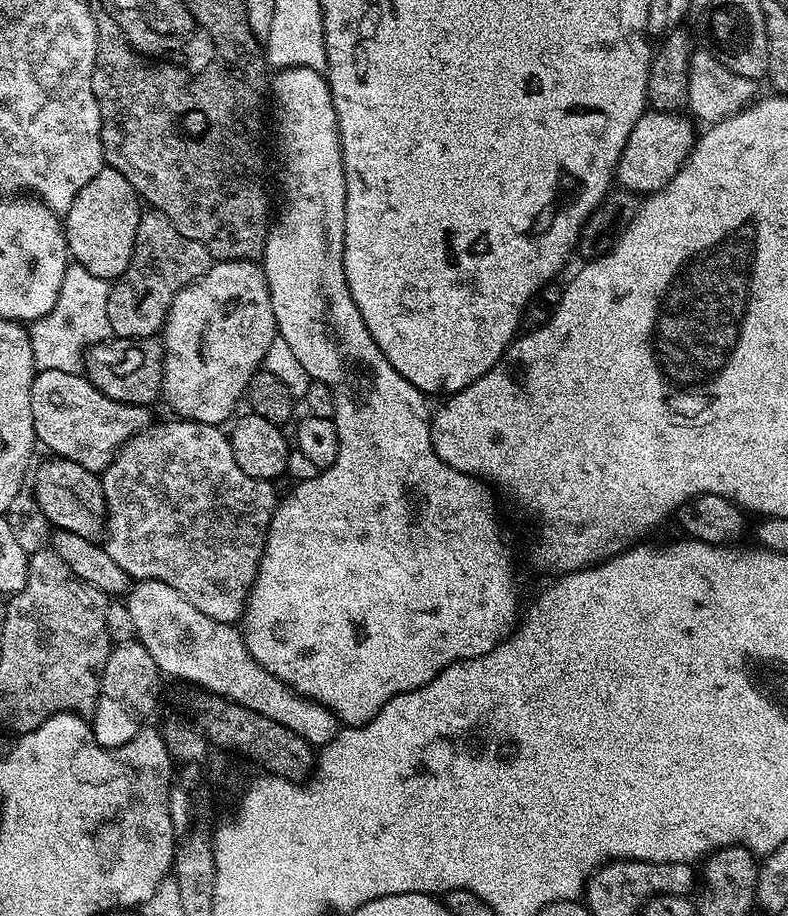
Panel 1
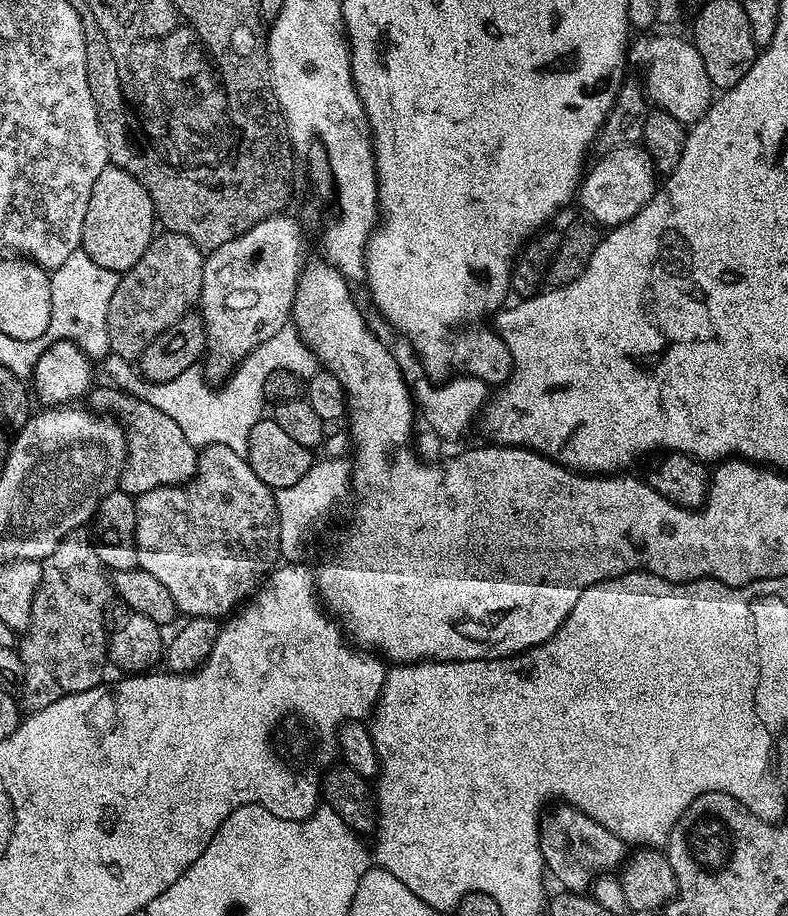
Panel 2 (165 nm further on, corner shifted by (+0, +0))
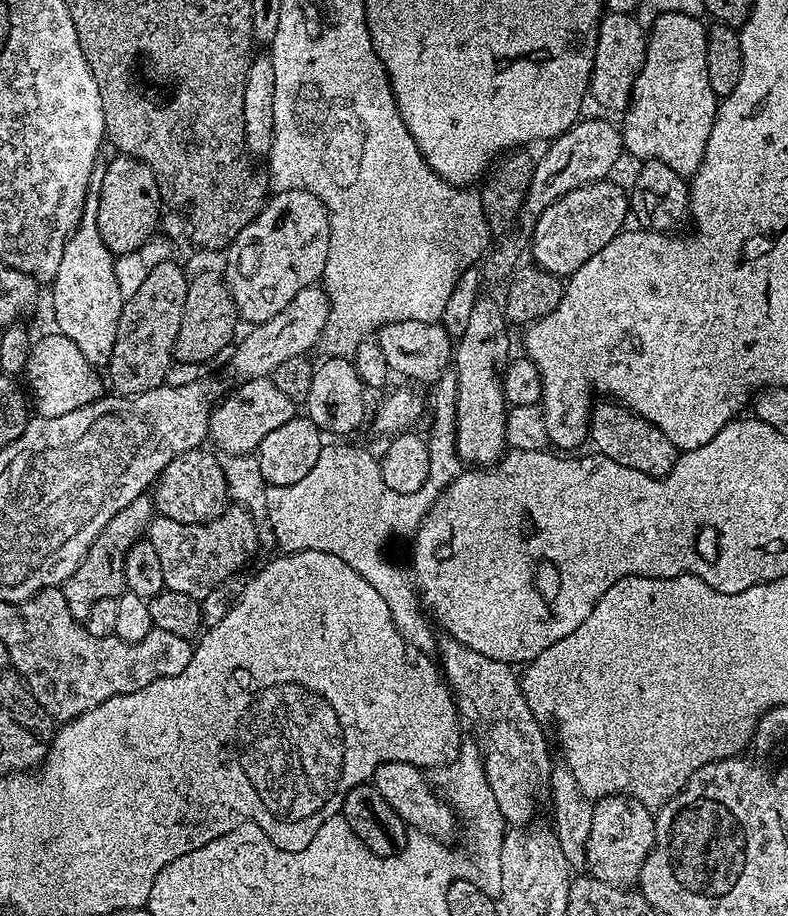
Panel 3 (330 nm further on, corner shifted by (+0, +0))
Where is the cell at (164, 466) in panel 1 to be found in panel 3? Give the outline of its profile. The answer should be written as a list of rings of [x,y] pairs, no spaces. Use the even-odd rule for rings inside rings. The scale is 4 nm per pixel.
[[[229,506],[218,518],[205,524],[174,522],[174,518],[157,515],[148,527],[146,538],[162,561],[164,587],[169,592],[202,598],[226,578],[237,575],[260,544],[258,522],[246,509]]]

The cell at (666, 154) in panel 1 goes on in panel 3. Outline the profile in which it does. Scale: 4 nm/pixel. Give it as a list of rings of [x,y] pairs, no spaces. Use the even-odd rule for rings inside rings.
[[[611,179],[599,180],[578,190],[570,190],[570,194],[554,201],[552,207],[542,210],[542,214],[530,228],[530,256],[532,252],[533,258],[536,259],[533,261],[538,267],[561,278],[570,277],[586,261],[594,258],[594,254],[598,254],[598,250],[602,250],[606,242],[610,242],[622,231],[625,227],[624,219],[629,219],[630,216],[630,196],[625,189],[623,192],[618,185],[612,183]]]

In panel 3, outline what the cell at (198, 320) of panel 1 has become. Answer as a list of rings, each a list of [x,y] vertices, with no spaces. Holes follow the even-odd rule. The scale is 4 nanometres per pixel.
[[[303,190],[298,192],[275,193],[265,203],[264,208],[234,238],[234,242],[227,249],[228,257],[224,260],[222,275],[227,284],[232,300],[236,303],[236,311],[241,317],[249,316],[249,321],[259,322],[274,318],[278,310],[286,307],[286,302],[294,299],[298,290],[310,287],[314,282],[321,279],[322,273],[326,270],[328,261],[328,211],[322,206],[320,199],[314,194]]]

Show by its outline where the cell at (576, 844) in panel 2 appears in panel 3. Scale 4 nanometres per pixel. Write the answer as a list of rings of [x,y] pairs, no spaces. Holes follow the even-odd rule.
[[[447,634],[441,635],[438,640],[438,655],[440,654],[440,660],[438,659],[439,667],[442,669],[442,675],[450,685],[451,691],[454,693],[454,699],[459,715],[467,718],[467,716],[473,716],[474,719],[480,723],[480,736],[484,741],[479,741],[478,747],[482,753],[482,759],[484,762],[484,769],[486,770],[486,780],[490,786],[490,790],[494,790],[494,800],[498,802],[498,810],[504,815],[505,821],[512,826],[528,826],[533,823],[532,815],[536,812],[536,799],[540,796],[540,791],[543,793],[548,786],[548,779],[552,773],[554,767],[554,761],[548,754],[548,740],[544,737],[545,725],[538,719],[537,716],[532,713],[530,706],[526,702],[526,698],[522,694],[520,689],[520,682],[515,672],[513,665],[506,662],[498,662],[494,658],[486,658],[486,654],[478,654],[478,650],[470,650],[470,646],[462,646],[462,642],[458,642],[454,637]]]

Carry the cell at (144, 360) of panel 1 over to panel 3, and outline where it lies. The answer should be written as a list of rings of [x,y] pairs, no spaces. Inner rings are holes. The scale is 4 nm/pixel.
[[[219,271],[200,272],[197,276],[193,275],[188,281],[186,290],[182,326],[178,326],[176,335],[175,359],[177,356],[184,364],[204,364],[207,360],[214,359],[224,347],[227,349],[233,343],[237,335],[236,320],[238,321],[236,303],[232,300],[223,275]]]

